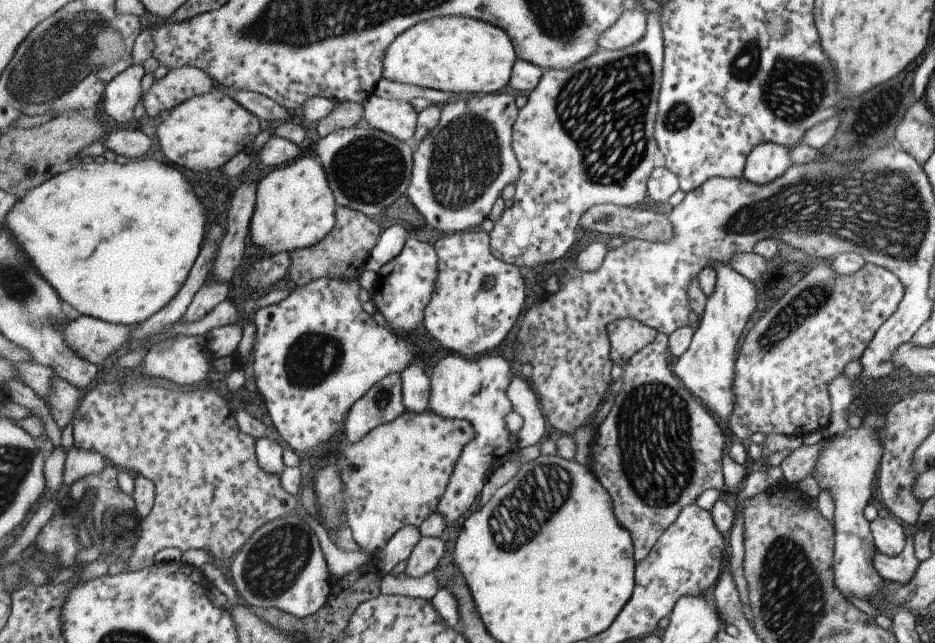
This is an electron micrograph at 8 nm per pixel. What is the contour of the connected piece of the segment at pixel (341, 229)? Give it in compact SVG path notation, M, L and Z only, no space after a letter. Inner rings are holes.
M339 207L336 212L336 226L329 235L313 246L290 254L290 284L303 286L321 277L361 277L366 270L366 260L377 246L381 234L377 218L368 217L365 213L347 207Z

